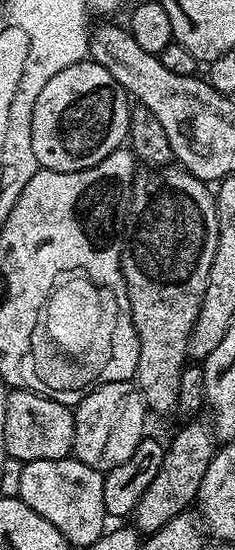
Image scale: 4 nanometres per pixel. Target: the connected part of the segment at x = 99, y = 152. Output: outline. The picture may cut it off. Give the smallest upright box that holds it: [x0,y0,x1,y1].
[30,61,130,171]

